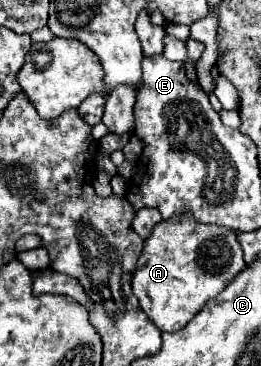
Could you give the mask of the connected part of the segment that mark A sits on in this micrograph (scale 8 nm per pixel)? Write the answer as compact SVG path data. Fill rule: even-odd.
M189 216L173 220L173 224L157 224L153 236L145 242L137 270L133 274L133 294L141 310L161 332L177 332L205 304L225 288L237 272L245 268L241 246L233 232L215 224L193 224Z

